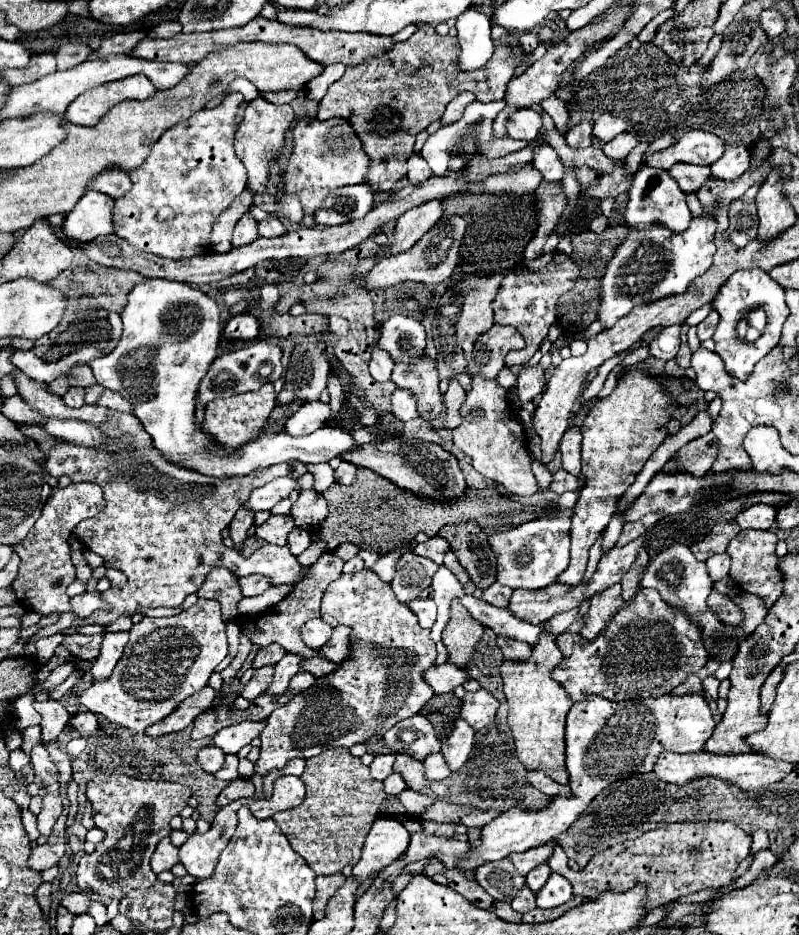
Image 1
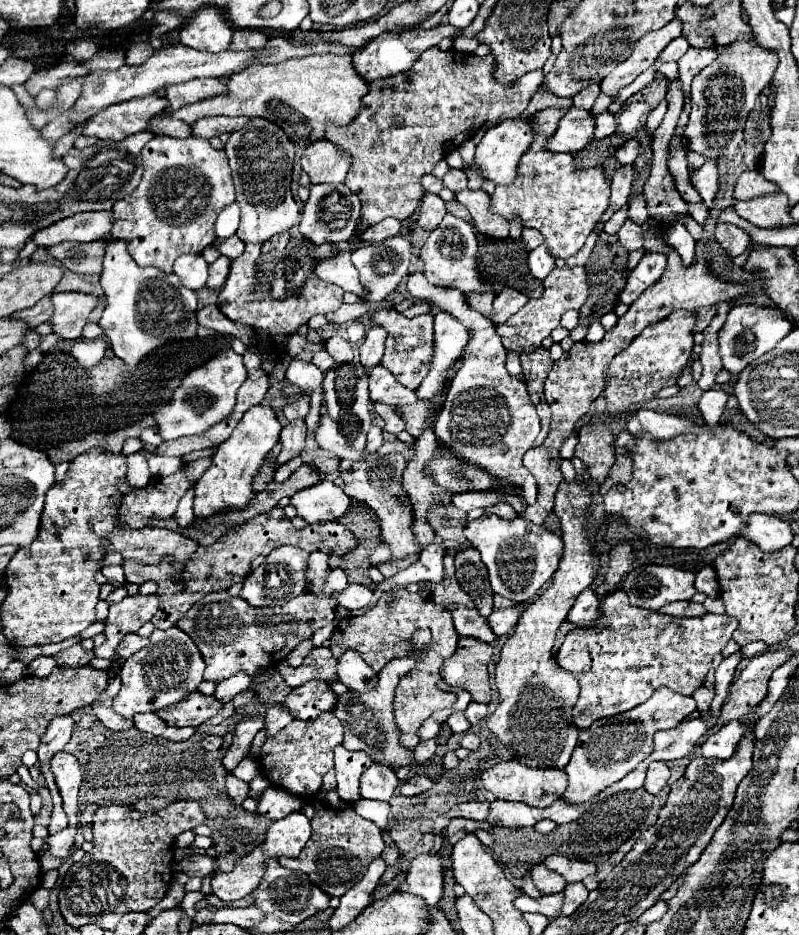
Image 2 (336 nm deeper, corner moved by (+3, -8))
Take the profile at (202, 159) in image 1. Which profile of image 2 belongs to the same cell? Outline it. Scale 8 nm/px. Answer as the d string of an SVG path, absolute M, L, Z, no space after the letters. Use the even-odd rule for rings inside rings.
M155 136L143 148L143 178L141 184L113 206L111 236L129 244L129 254L139 266L155 266L163 272L173 272L173 262L185 252L201 254L205 246L215 240L215 218L219 212L235 202L235 190L229 170L229 160L223 150L215 150L207 138L167 138Z

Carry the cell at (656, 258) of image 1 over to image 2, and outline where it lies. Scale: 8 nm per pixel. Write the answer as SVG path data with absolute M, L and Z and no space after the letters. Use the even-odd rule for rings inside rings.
M659 252L645 254L641 258L639 266L627 276L627 284L621 292L621 302L633 304L641 296L643 290L653 286L663 276L665 266L667 266L667 256L665 254L659 254Z

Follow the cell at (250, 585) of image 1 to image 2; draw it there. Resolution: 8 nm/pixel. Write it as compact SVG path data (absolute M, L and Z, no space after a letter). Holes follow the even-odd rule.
M295 546L275 548L269 556L265 556L265 562L245 578L241 598L245 598L251 606L265 608L265 606L281 606L281 604L289 602L291 598L299 596L305 590L307 558L309 558L309 554Z

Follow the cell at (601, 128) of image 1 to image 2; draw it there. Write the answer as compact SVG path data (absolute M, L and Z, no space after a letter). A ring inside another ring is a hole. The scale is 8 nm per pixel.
M609 110L597 114L597 116L595 116L595 122L597 122L597 126L595 126L595 138L597 138L597 140L611 136L611 134L615 132L615 128L617 128L615 116L613 116Z

